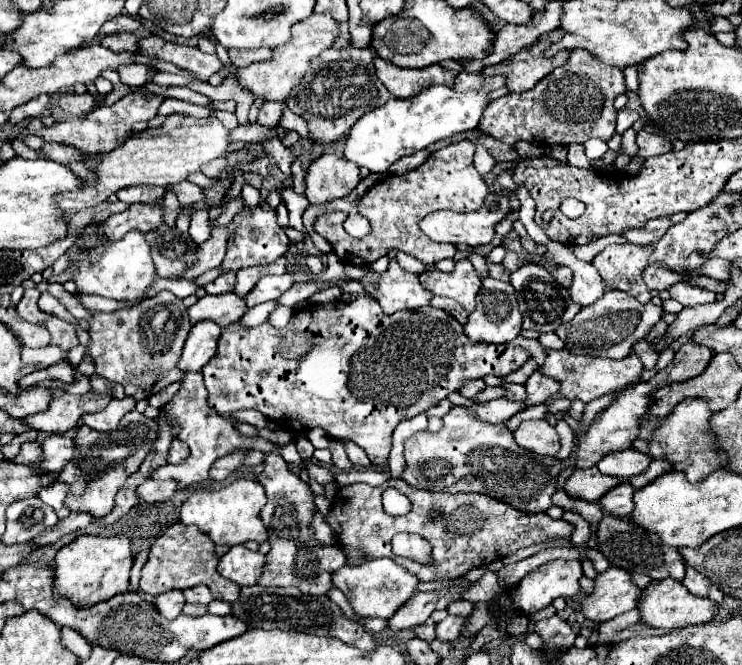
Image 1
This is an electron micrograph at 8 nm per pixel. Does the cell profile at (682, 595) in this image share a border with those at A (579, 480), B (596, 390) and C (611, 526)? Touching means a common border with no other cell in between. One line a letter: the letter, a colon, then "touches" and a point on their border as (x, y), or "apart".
A: apart
B: apart
C: touches (669, 577)

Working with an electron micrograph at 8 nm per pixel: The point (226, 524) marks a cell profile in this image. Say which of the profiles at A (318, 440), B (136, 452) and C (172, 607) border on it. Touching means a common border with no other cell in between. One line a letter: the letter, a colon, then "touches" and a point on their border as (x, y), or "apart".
A: apart
B: apart
C: apart

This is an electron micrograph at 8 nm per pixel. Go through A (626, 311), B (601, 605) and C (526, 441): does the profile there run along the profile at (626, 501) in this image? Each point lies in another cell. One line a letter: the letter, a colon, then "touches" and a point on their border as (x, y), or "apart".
A: apart
B: apart
C: apart

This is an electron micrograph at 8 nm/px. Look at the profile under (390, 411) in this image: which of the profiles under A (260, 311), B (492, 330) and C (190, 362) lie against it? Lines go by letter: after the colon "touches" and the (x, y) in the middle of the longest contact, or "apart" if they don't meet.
A: touches (252, 325)
B: touches (480, 341)
C: touches (214, 353)

